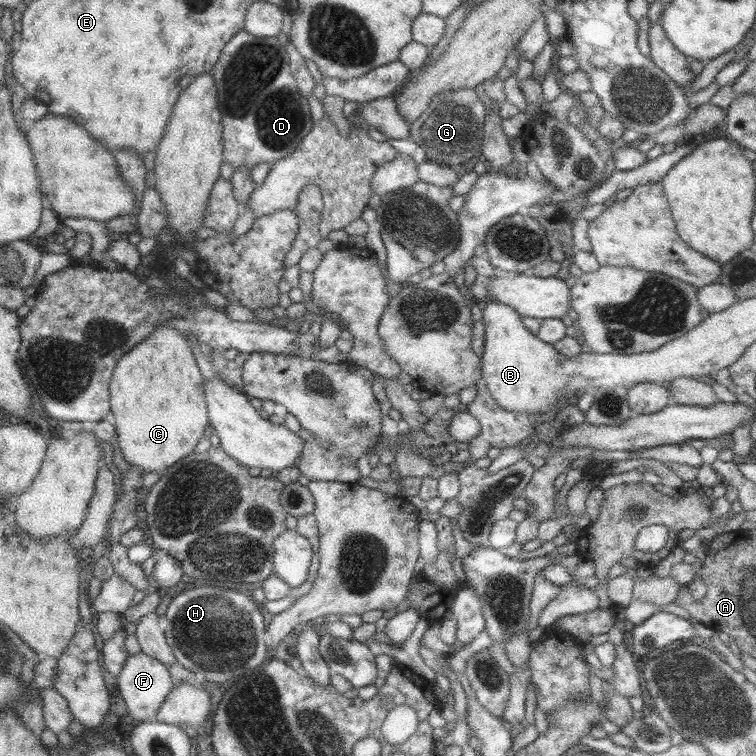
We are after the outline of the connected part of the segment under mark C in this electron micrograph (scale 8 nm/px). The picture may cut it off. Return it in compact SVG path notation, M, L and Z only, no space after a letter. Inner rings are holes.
M160 326L118 359L109 383L110 412L114 415L117 444L124 460L146 473L163 474L170 466L194 453L209 424L205 402L205 379L197 366L187 336L174 328Z

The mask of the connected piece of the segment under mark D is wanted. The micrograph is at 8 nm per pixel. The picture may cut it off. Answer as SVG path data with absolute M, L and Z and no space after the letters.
M242 30L226 43L212 67L223 125L222 158L235 171L262 162L273 165L290 156L312 129L310 106L296 86L289 62L279 37L258 38Z

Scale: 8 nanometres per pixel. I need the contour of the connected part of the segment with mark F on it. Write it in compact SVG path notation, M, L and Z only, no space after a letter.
M142 652L128 655L128 659L124 661L124 667L117 676L117 684L118 690L120 690L120 694L126 702L128 714L134 718L134 722L155 720L156 711L158 711L158 708L160 708L168 693L172 691L172 687L174 687L167 666L158 659Z

